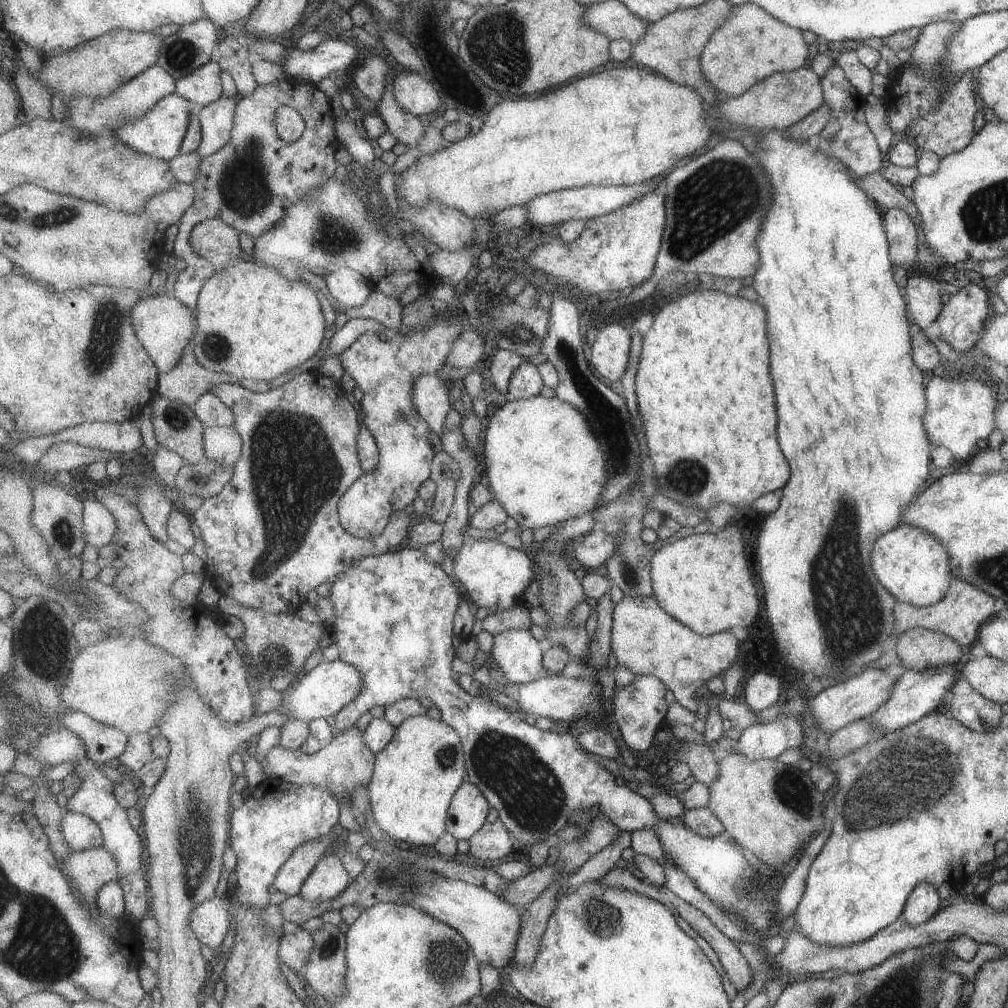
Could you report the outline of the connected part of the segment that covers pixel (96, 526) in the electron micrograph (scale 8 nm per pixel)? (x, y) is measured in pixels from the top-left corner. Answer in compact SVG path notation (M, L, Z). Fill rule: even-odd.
M85 500L84 535L88 545L93 548L105 546L115 540L118 520L103 503Z

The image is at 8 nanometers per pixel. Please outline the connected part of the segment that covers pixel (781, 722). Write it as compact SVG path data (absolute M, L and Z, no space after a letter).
M779 714L768 723L745 727L731 750L750 761L774 759L784 750L801 747L803 737L800 721Z

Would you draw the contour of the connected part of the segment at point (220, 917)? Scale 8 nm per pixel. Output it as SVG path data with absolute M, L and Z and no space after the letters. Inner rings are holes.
M216 895L204 901L192 912L192 929L202 944L218 952L229 932L229 895Z

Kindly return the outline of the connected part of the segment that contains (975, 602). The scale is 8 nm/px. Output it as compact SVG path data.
M954 576L948 593L945 594L945 596L941 598L940 601L934 602L932 605L916 607L910 605L909 603L895 604L893 608L894 632L892 635L897 638L897 636L899 636L904 630L907 630L908 628L923 627L924 629L946 634L949 638L961 643L961 646L966 646L969 648L970 645L975 643L975 640L979 634L980 626L983 625L985 621L991 620L991 618L994 616L993 614L1000 614L995 613L995 608L993 606L995 606L995 599L990 594L987 594L985 591L973 586L965 579L960 579Z

